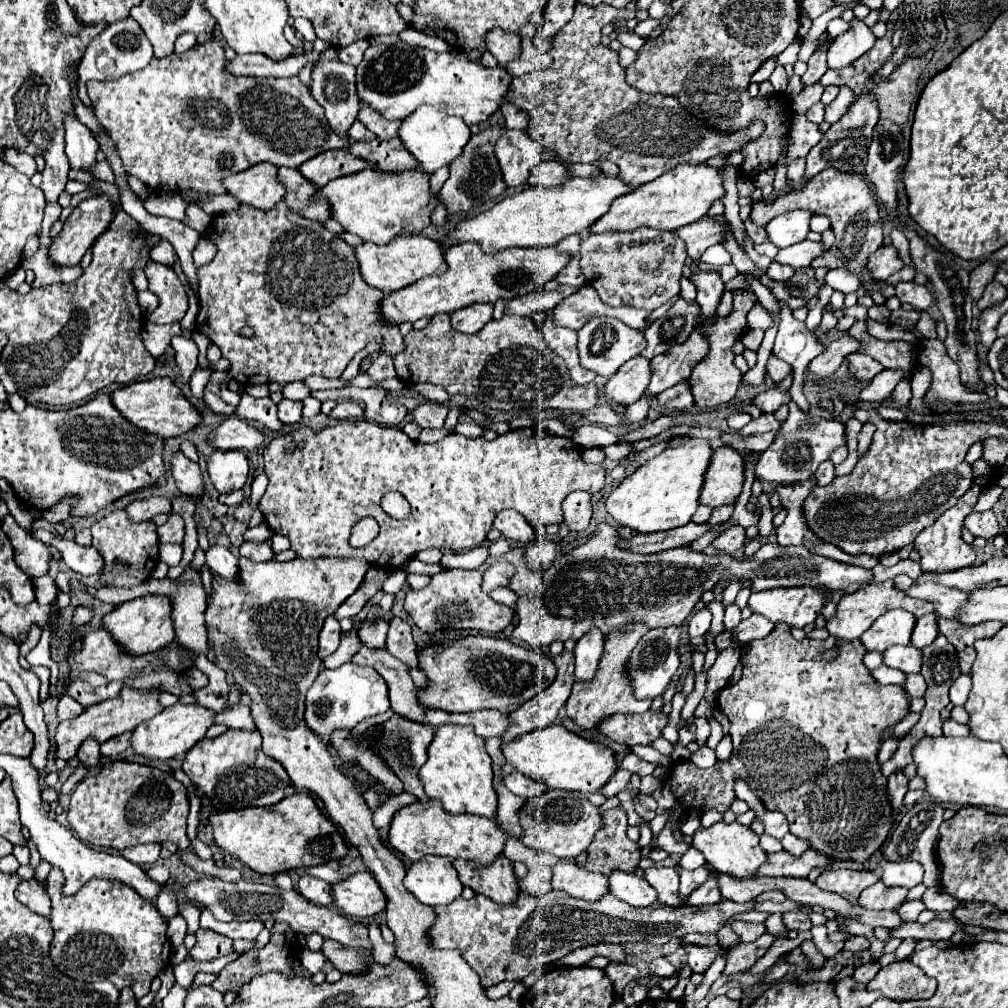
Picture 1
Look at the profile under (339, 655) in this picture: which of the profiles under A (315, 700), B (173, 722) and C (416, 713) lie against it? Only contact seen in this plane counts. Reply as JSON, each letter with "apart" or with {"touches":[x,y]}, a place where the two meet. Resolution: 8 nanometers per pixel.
{"A":{"touches":[338,666]},"B":"apart","C":{"touches":[357,651]}}

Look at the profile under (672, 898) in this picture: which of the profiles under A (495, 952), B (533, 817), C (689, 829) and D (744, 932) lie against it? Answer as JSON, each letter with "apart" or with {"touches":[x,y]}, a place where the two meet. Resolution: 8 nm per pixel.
{"A":{"touches":[670,905]},"B":"apart","C":"apart","D":"apart"}

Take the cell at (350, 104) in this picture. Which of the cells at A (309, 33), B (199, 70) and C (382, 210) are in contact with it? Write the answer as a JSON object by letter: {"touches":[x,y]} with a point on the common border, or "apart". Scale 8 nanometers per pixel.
{"A":"apart","B":{"touches":[325,115]},"C":"apart"}

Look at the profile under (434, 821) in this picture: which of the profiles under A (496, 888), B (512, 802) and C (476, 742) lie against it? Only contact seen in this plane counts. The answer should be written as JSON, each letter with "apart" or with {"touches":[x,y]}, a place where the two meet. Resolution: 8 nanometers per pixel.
{"A":{"touches":[478,861]},"B":{"touches":[500,827]},"C":{"touches":[459,813]}}

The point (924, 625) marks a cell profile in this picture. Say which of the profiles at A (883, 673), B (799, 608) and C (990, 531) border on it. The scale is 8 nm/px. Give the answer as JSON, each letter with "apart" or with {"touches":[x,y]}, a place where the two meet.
{"A":"apart","B":"apart","C":"apart"}

